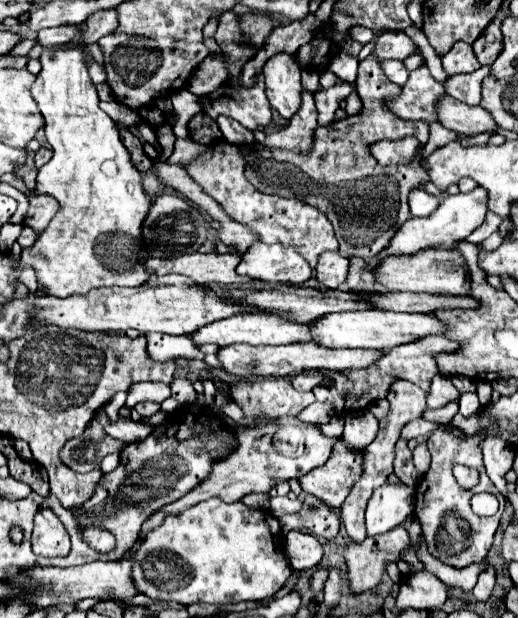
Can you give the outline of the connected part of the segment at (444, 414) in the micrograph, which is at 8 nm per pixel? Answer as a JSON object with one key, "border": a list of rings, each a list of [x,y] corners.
{"border":[[[448,402],[444,408],[426,410],[422,418],[428,422],[436,422],[436,424],[450,424],[456,412],[458,412],[458,402]]]}

